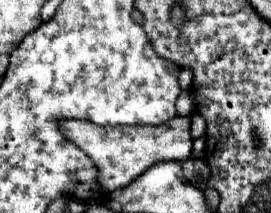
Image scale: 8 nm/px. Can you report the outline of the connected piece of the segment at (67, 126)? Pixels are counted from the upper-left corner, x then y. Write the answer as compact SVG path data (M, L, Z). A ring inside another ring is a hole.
M175 116L168 120L168 124L160 126L146 126L146 124L128 124L128 126L96 126L86 120L64 120L60 124L62 132L82 148L98 166L100 176L98 182L104 190L114 192L122 189L136 180L146 168L158 162L184 162L192 156L192 142L190 136L190 116Z

